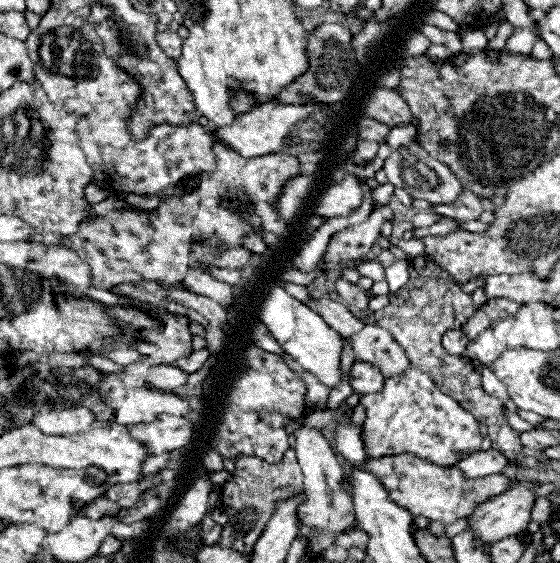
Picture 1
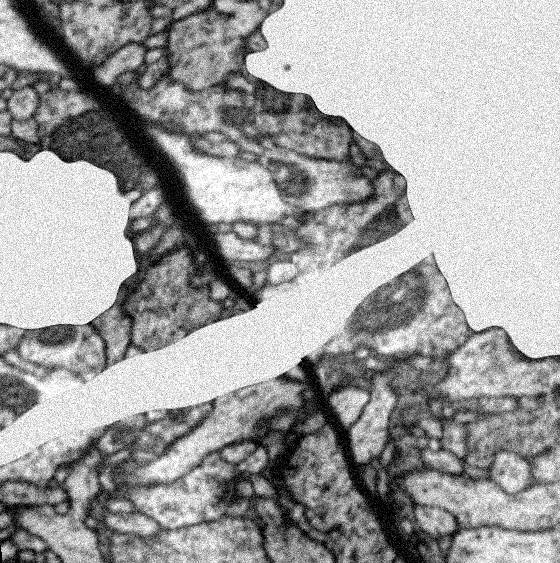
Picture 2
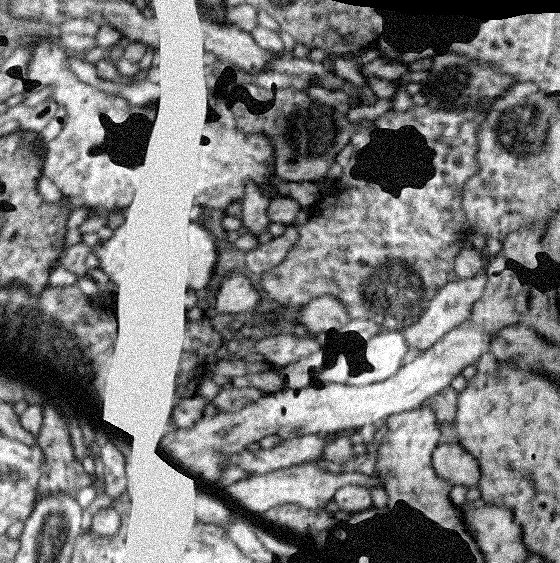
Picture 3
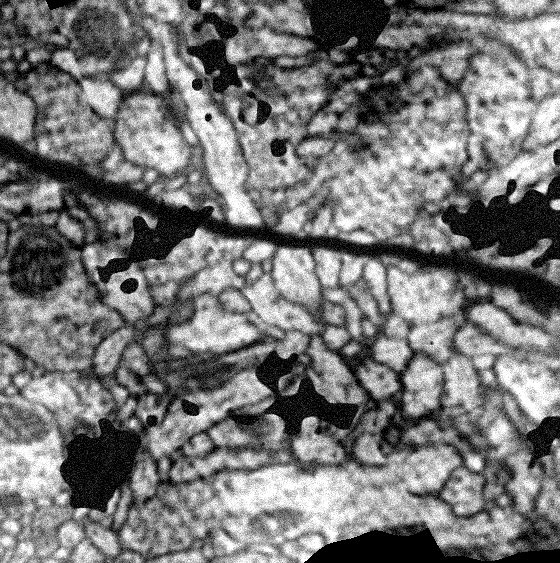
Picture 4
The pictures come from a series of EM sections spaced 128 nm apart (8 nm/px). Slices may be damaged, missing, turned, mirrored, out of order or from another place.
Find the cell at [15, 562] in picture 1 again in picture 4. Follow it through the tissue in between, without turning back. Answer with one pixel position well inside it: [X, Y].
[537, 391]

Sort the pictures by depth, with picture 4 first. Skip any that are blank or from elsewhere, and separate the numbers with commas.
4, 3, 2, 1

